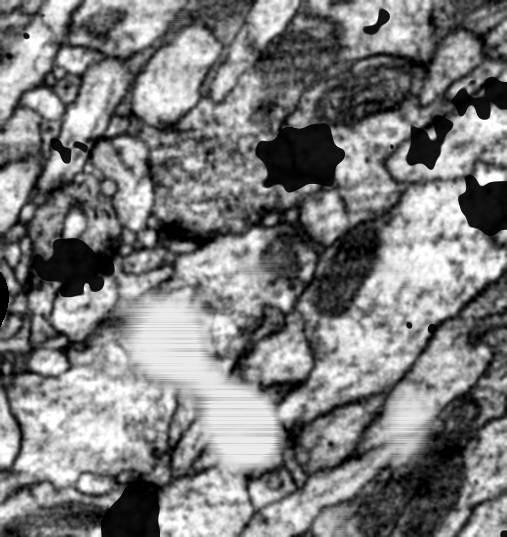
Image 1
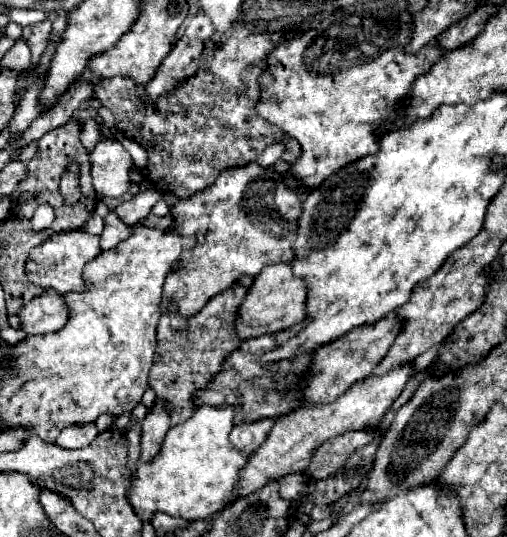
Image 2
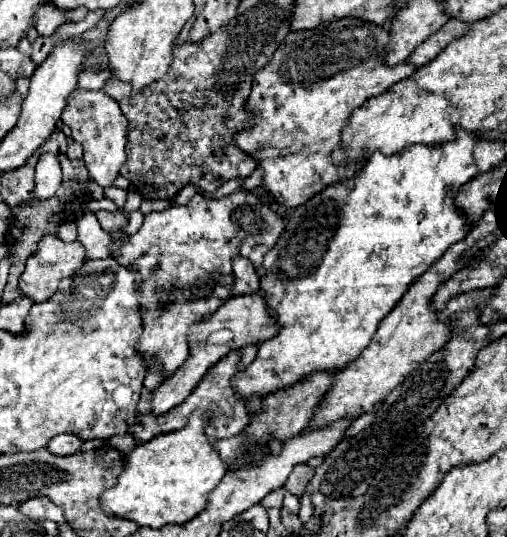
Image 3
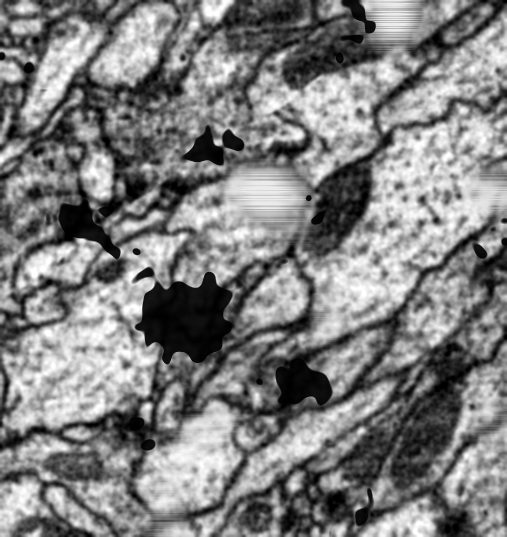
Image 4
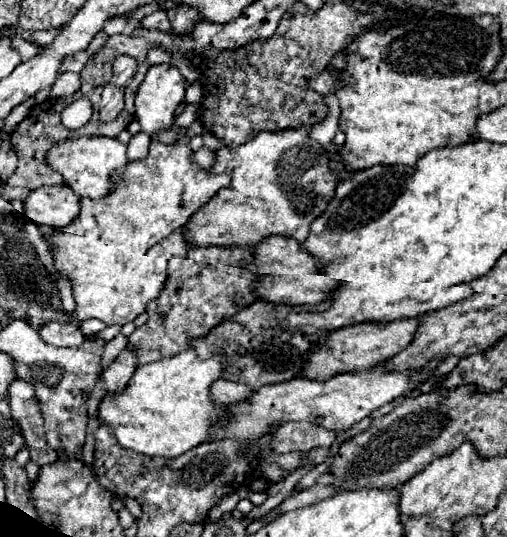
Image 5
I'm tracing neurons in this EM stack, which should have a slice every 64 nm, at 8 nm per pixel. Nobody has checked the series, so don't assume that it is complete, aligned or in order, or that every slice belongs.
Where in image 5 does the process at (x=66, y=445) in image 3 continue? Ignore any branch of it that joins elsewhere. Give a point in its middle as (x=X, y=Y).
(x=65, y=336)

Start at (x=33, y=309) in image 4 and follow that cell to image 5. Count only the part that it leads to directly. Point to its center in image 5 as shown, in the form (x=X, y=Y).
(x=57, y=206)

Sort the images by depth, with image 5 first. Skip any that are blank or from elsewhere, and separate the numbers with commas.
5, 2, 4, 1, 3

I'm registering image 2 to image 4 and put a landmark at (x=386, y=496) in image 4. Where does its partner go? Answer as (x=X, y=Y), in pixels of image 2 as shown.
(x=376, y=505)

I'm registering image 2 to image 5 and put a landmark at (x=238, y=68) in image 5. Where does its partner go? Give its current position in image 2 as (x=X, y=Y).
(x=177, y=120)

